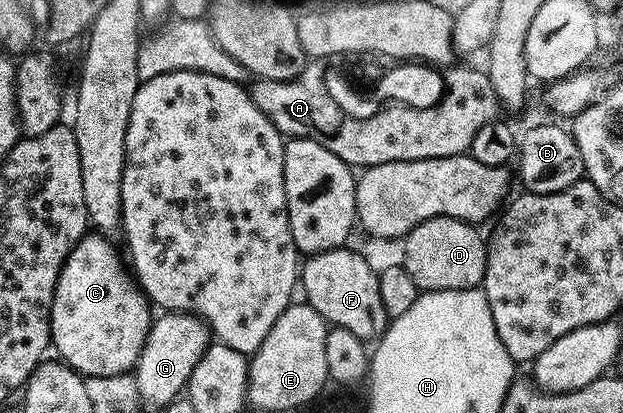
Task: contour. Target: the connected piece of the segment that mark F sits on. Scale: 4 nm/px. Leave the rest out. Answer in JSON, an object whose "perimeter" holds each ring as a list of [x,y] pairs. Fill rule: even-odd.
{"perimeter":[[[351,247],[310,254],[301,265],[301,293],[307,296],[304,297],[306,304],[315,308],[328,326],[353,331],[353,335],[357,335],[357,339],[364,343],[382,337],[389,324],[381,301],[376,266],[371,266],[361,254],[354,253]]]}

